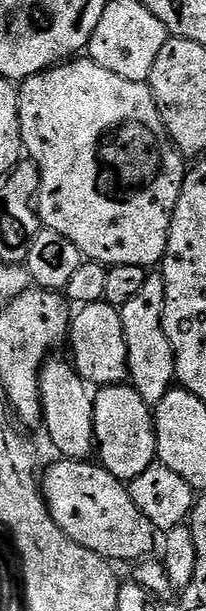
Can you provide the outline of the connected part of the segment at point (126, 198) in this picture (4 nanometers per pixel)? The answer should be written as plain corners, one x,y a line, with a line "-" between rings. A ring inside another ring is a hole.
72,58
53,68
46,68
43,72
33,74
18,85
19,93
19,121
21,122
21,138
26,155
39,167
39,194
37,197
37,211
42,227
57,230
64,238
69,238
73,246
87,260
95,260
99,264
124,264
125,266
141,266
151,270
153,266
162,265
163,255
167,249
167,239
171,229
171,219
177,206
177,198
181,194
183,180
189,171
185,157
179,147
171,141
167,133
165,122
159,113
157,102
153,98
150,87
144,82
129,82
129,78
121,78
109,70
97,66
89,58

